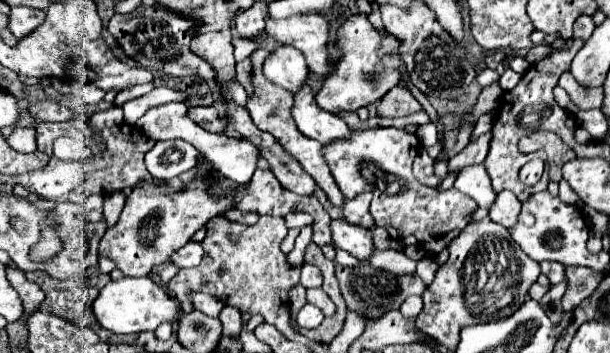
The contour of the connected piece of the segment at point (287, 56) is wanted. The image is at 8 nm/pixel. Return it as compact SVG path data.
M278 45L266 57L262 65L262 73L274 85L296 93L300 85L306 81L308 65L298 49L288 47L288 45Z

